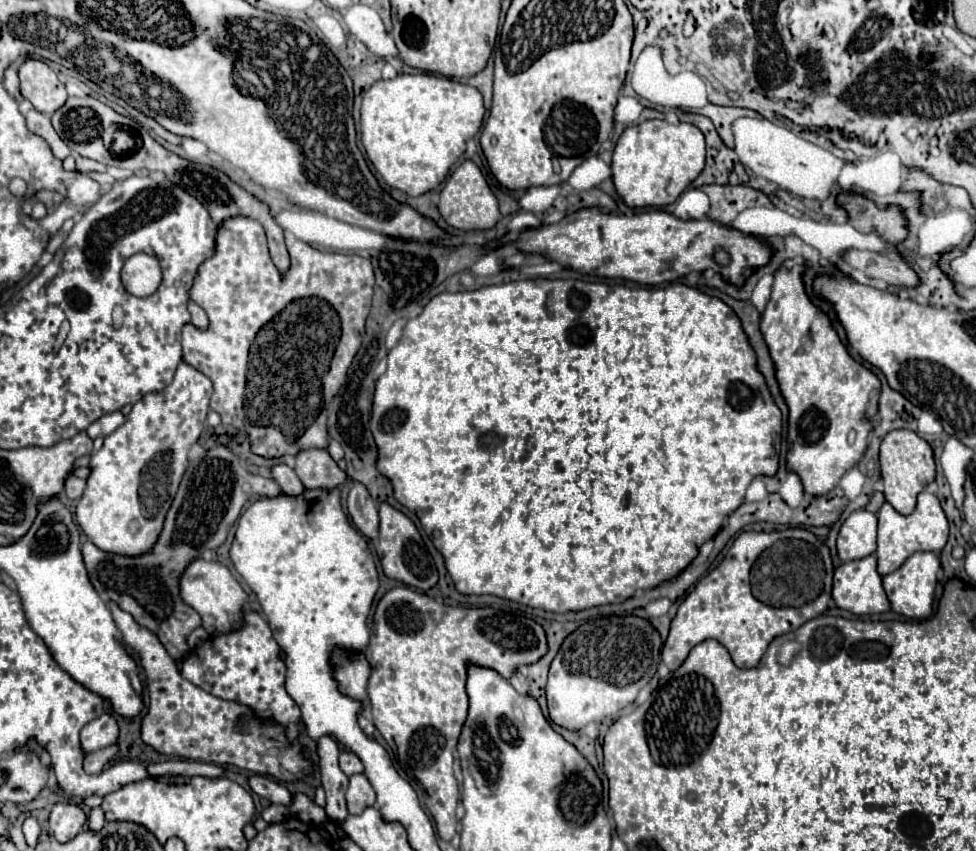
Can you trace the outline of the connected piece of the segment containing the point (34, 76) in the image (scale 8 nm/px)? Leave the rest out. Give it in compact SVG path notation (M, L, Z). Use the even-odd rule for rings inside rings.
M26 60L20 70L20 92L42 114L54 114L66 102L66 88L42 60Z

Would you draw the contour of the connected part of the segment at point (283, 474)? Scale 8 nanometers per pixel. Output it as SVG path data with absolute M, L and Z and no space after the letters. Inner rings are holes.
M278 464L272 468L272 476L274 480L280 484L282 492L286 496L292 496L292 498L298 498L300 494L304 494L304 486L300 482L300 478L296 476L296 472L292 468L288 468L286 464Z

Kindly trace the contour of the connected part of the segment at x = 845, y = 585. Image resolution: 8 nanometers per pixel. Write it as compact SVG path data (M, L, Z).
M876 556L844 562L834 572L832 598L838 608L856 616L870 616L890 610L890 602L876 572Z

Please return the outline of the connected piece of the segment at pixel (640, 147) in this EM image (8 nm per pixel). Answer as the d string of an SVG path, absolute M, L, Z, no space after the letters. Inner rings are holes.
M646 120L626 128L618 138L612 156L612 180L630 208L668 206L696 180L704 168L704 158L704 134L694 124Z

